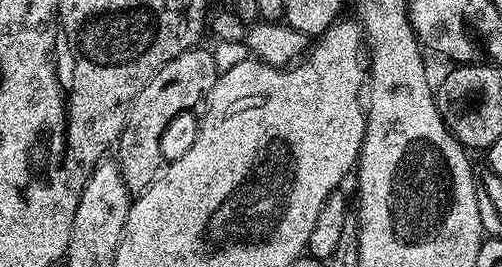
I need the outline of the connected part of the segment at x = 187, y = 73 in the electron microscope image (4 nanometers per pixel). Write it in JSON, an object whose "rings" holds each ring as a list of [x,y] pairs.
{"rings":[[[196,45],[169,61],[149,80],[145,89],[141,89],[141,93],[133,101],[117,144],[119,172],[123,174],[128,192],[144,191],[157,178],[165,163],[163,134],[166,133],[167,126],[178,115],[185,114],[190,107],[195,107],[198,103],[200,106],[211,94],[215,80],[221,74],[221,67],[215,64],[215,59],[209,52],[202,51],[201,48],[202,46]]]}

